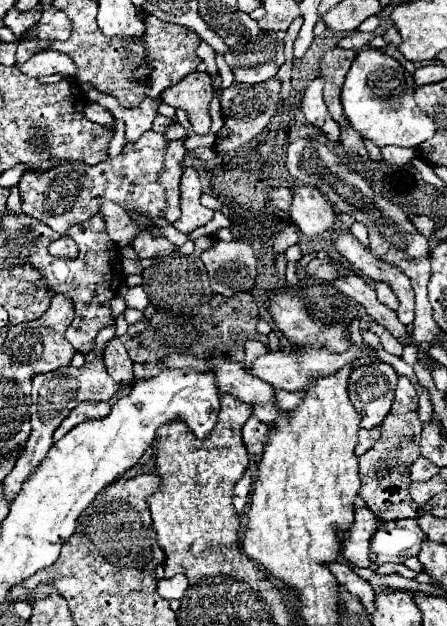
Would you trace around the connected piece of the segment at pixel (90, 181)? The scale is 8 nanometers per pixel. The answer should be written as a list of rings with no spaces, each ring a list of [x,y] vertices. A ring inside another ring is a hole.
[[[150,130],[142,134],[138,142],[128,144],[122,154],[108,158],[102,164],[58,164],[58,168],[52,168],[50,172],[26,172],[18,184],[22,194],[22,212],[60,234],[92,218],[106,200],[120,204],[128,212],[136,210],[148,218],[160,218],[166,208],[166,198],[162,186],[158,184],[158,174],[166,144],[168,138],[164,134]]]

